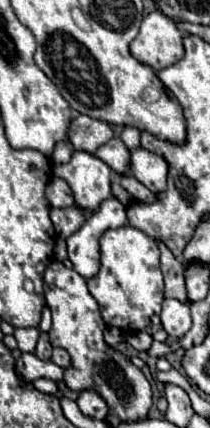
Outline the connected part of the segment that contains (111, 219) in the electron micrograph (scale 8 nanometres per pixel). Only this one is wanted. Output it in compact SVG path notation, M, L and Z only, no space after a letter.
M114 196L104 200L84 226L74 232L68 242L68 258L74 264L74 270L82 278L94 278L100 270L100 236L110 228L120 228L126 224L126 206L120 204Z

